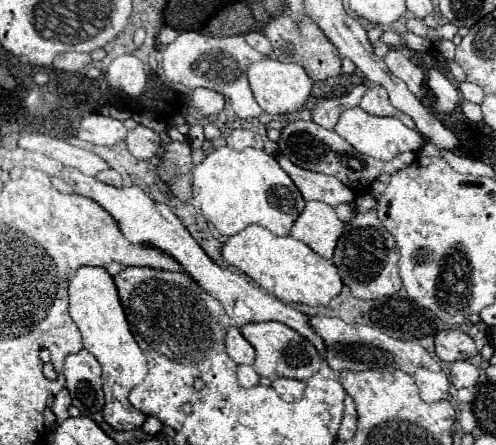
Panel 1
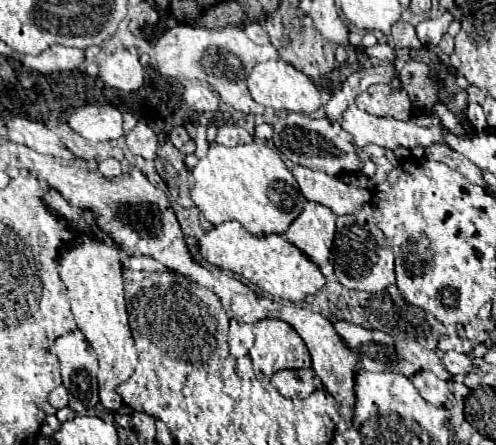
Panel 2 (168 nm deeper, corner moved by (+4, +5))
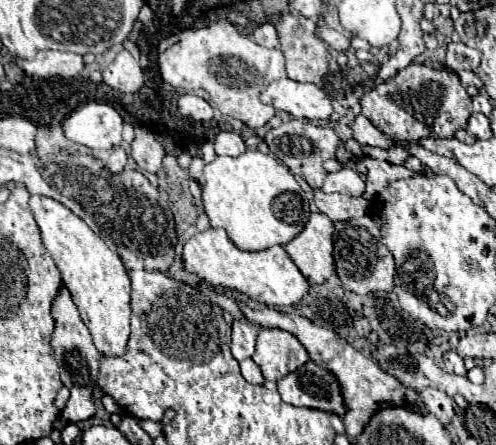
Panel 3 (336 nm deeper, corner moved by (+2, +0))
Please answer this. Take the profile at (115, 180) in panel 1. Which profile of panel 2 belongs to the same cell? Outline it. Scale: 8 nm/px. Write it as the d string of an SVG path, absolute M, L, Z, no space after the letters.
M105 159L105 161L101 161L97 169L99 169L101 175L105 175L107 179L113 179L113 177L121 175L121 165L119 165L119 161L115 161L115 159Z

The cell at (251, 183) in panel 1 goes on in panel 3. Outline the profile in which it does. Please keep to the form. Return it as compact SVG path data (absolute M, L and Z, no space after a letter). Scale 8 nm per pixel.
M247 150L237 158L217 156L205 166L199 186L211 226L223 228L239 250L259 252L275 244L285 246L309 220L309 200L295 176L283 162L259 150Z

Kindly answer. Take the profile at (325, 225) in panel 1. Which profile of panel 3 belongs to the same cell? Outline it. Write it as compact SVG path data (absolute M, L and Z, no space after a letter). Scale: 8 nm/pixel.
M311 214L303 232L293 238L285 252L311 284L323 284L335 274L333 222L325 214Z

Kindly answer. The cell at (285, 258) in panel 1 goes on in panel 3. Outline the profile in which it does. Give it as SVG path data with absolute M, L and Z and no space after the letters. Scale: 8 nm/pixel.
M207 228L185 242L183 248L183 268L195 274L201 282L209 286L219 286L227 290L237 290L255 302L267 306L293 306L309 290L307 278L291 262L283 246L273 246L263 252L243 252L225 234L223 228Z

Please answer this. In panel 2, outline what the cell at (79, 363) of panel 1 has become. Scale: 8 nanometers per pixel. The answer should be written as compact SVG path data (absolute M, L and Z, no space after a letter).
M73 331L55 339L53 351L61 365L63 387L71 397L69 407L79 415L85 415L99 403L95 381L97 355L81 331Z

